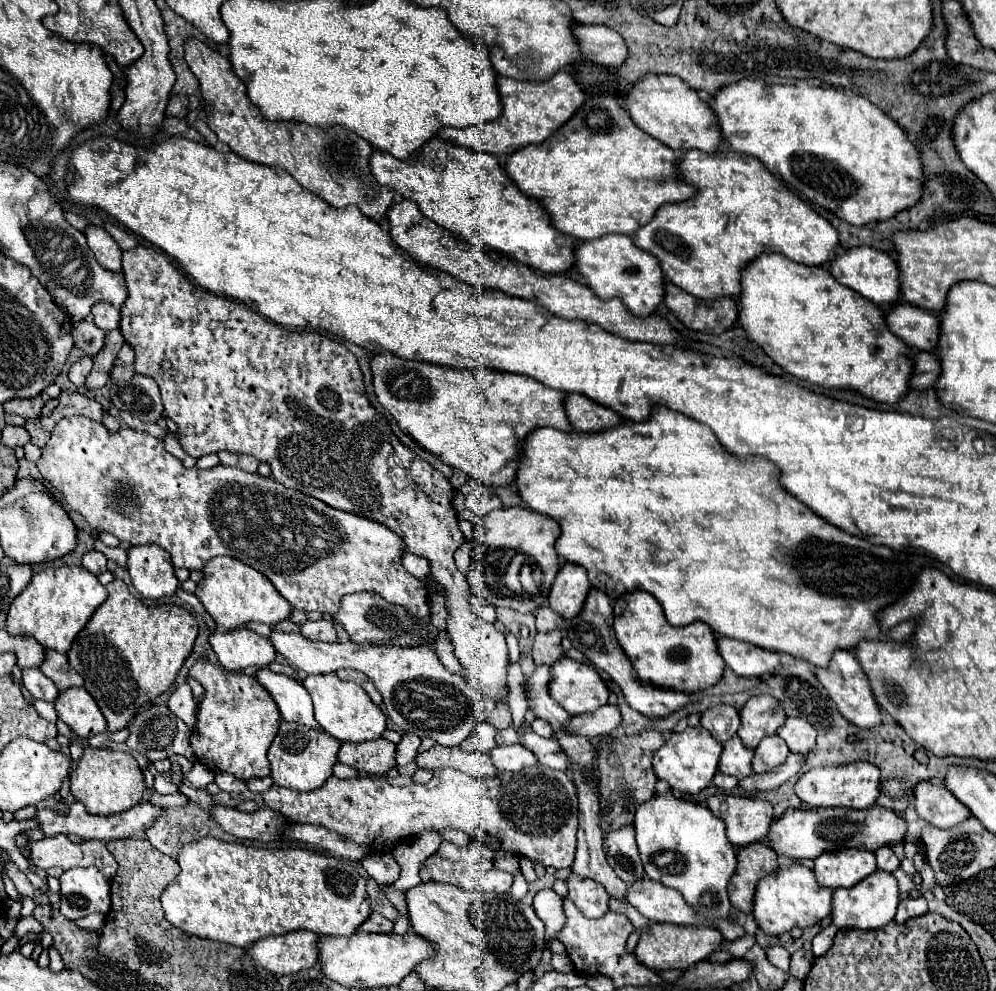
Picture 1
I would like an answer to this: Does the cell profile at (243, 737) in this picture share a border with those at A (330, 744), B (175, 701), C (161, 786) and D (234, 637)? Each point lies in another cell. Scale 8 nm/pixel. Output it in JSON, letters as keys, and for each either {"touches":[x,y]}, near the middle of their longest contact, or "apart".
{"A":{"touches":[270,745]},"B":{"touches":[195,716]},"C":"apart","D":{"touches":[224,668]}}

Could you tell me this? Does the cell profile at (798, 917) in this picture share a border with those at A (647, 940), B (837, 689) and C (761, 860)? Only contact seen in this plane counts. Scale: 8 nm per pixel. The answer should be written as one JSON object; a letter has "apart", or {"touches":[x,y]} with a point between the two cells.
{"A":"apart","B":"apart","C":{"touches":[756,886]}}

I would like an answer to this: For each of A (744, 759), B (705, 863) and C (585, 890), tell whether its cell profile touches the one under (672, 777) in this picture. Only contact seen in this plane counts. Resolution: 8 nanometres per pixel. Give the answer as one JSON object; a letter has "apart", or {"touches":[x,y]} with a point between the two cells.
{"A":{"touches":[720,756]},"B":{"touches":[678,794]},"C":"apart"}

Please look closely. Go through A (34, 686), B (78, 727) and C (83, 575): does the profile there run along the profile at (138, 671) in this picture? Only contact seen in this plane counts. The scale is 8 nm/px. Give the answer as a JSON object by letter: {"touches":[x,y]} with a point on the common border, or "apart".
{"A":"apart","B":{"touches":[96,705]},"C":{"touches":[90,617]}}

